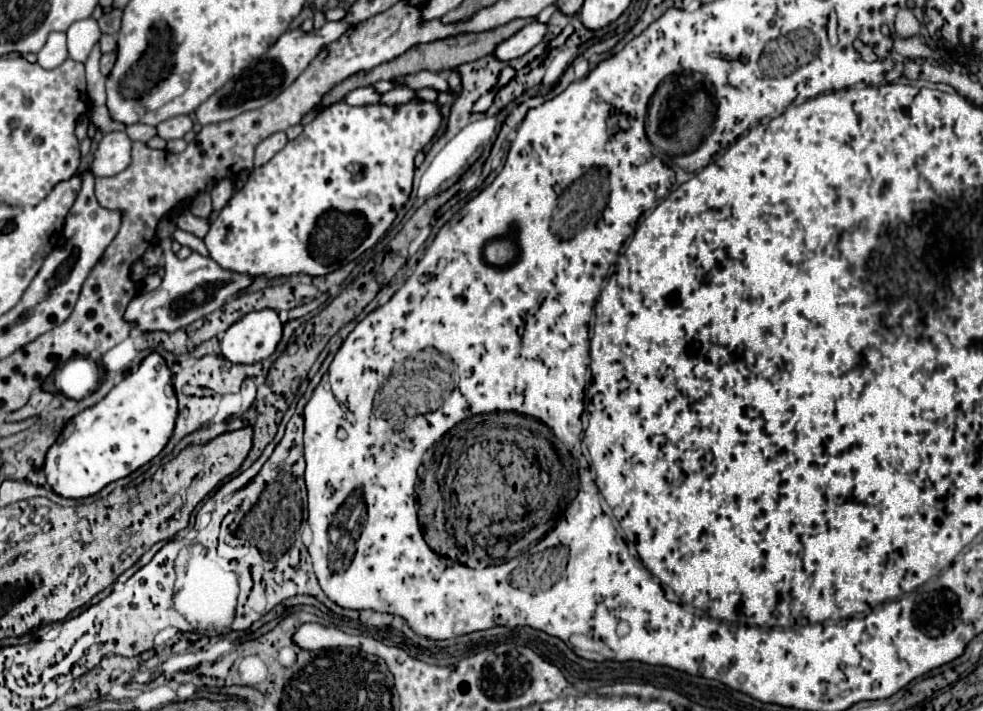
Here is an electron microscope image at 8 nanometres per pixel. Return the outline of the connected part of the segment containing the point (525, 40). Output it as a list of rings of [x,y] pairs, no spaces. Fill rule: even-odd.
[[[533,20],[531,24],[527,24],[525,28],[521,28],[521,30],[519,30],[517,34],[513,34],[511,38],[503,40],[501,44],[497,44],[493,56],[495,56],[497,60],[501,60],[501,62],[509,62],[509,60],[513,60],[513,58],[519,58],[519,56],[527,54],[533,46],[537,46],[537,44],[543,40],[545,32],[547,32],[547,26]]]

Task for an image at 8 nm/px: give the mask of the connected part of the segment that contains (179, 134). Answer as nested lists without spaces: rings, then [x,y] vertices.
[[[173,116],[157,126],[157,134],[165,140],[173,140],[173,138],[183,138],[191,128],[193,122],[189,116]]]

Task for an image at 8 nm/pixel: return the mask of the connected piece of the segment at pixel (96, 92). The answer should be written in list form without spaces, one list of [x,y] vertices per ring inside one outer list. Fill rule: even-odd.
[[[95,46],[93,52],[89,54],[89,60],[85,62],[87,96],[89,96],[93,106],[103,106],[105,104],[105,78],[99,72],[99,58],[101,58],[101,50],[99,50],[99,46]]]

